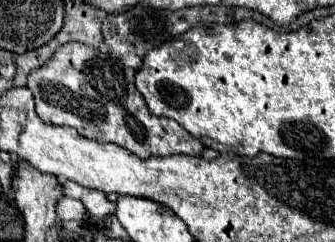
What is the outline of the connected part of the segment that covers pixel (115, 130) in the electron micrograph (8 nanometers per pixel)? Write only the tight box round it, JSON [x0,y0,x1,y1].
[27,42,203,158]

